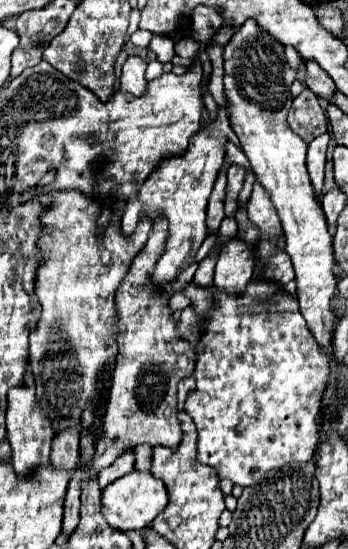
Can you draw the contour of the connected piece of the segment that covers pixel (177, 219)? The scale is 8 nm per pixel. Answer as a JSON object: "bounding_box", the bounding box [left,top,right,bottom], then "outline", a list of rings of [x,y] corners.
{"bounding_box":[122,108,236,290],"outline":[[[218,108],[216,118],[212,118],[206,126],[198,130],[196,136],[190,138],[186,152],[182,152],[182,156],[170,156],[162,160],[154,168],[154,172],[148,176],[148,180],[144,180],[138,194],[134,194],[126,204],[126,210],[122,216],[122,232],[126,236],[134,234],[140,214],[146,214],[152,220],[158,216],[166,216],[170,222],[166,250],[162,258],[156,262],[156,268],[152,274],[160,290],[164,288],[166,282],[172,282],[186,266],[194,262],[194,254],[198,252],[204,238],[208,236],[206,206],[208,206],[208,198],[216,182],[218,170],[226,156],[226,142],[236,142],[236,134],[230,128],[228,114],[224,112],[224,108]]]}

